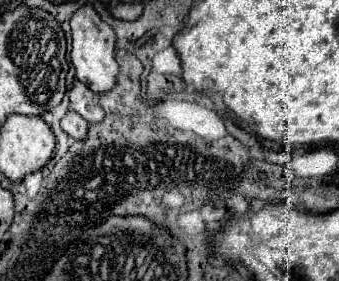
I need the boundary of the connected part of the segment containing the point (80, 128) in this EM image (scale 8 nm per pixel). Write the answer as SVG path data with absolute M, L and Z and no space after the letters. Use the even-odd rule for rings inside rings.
M69 110L63 118L61 118L61 128L69 134L69 136L73 136L75 140L81 140L81 138L85 138L85 134L87 134L87 120L83 120L77 112L73 112L73 110Z

